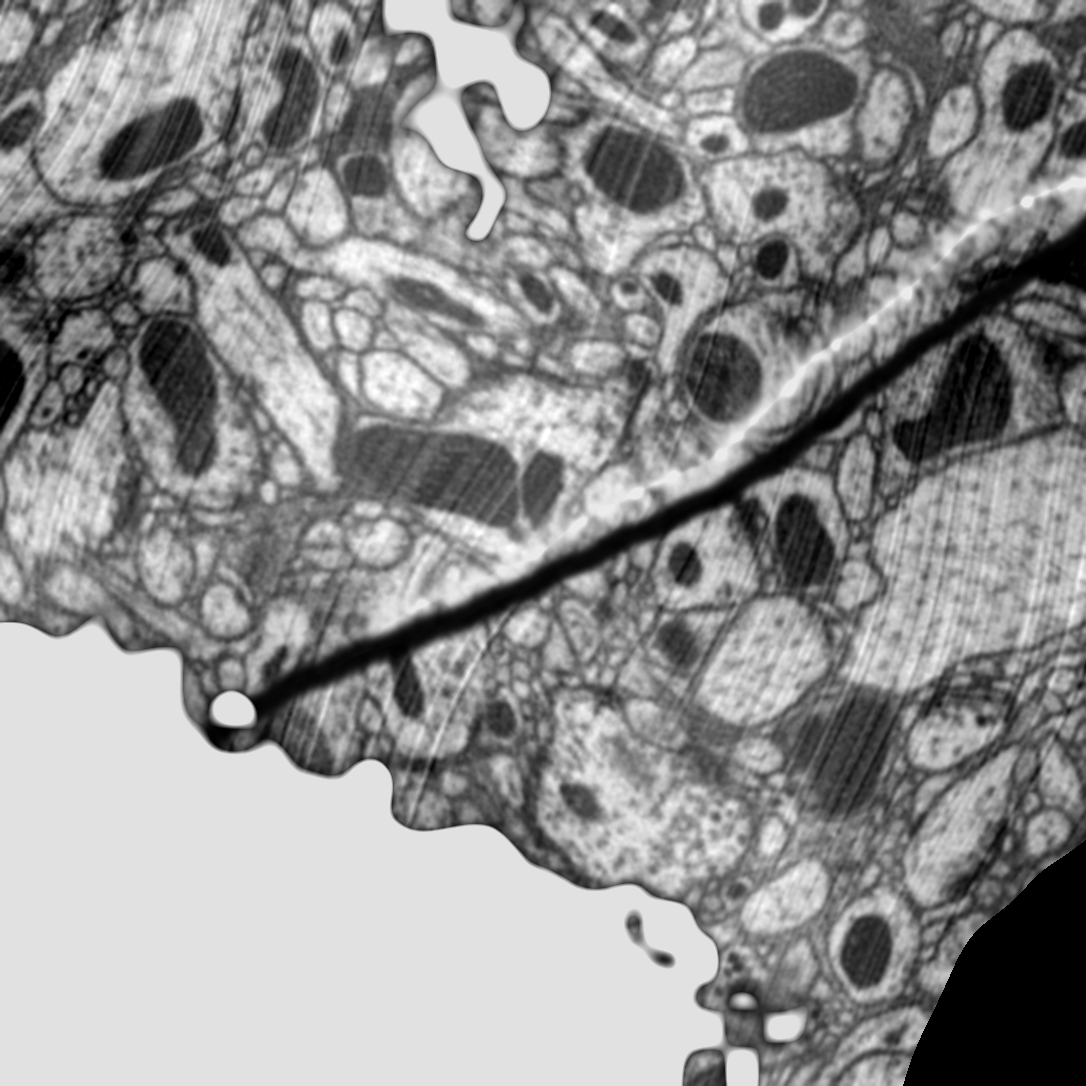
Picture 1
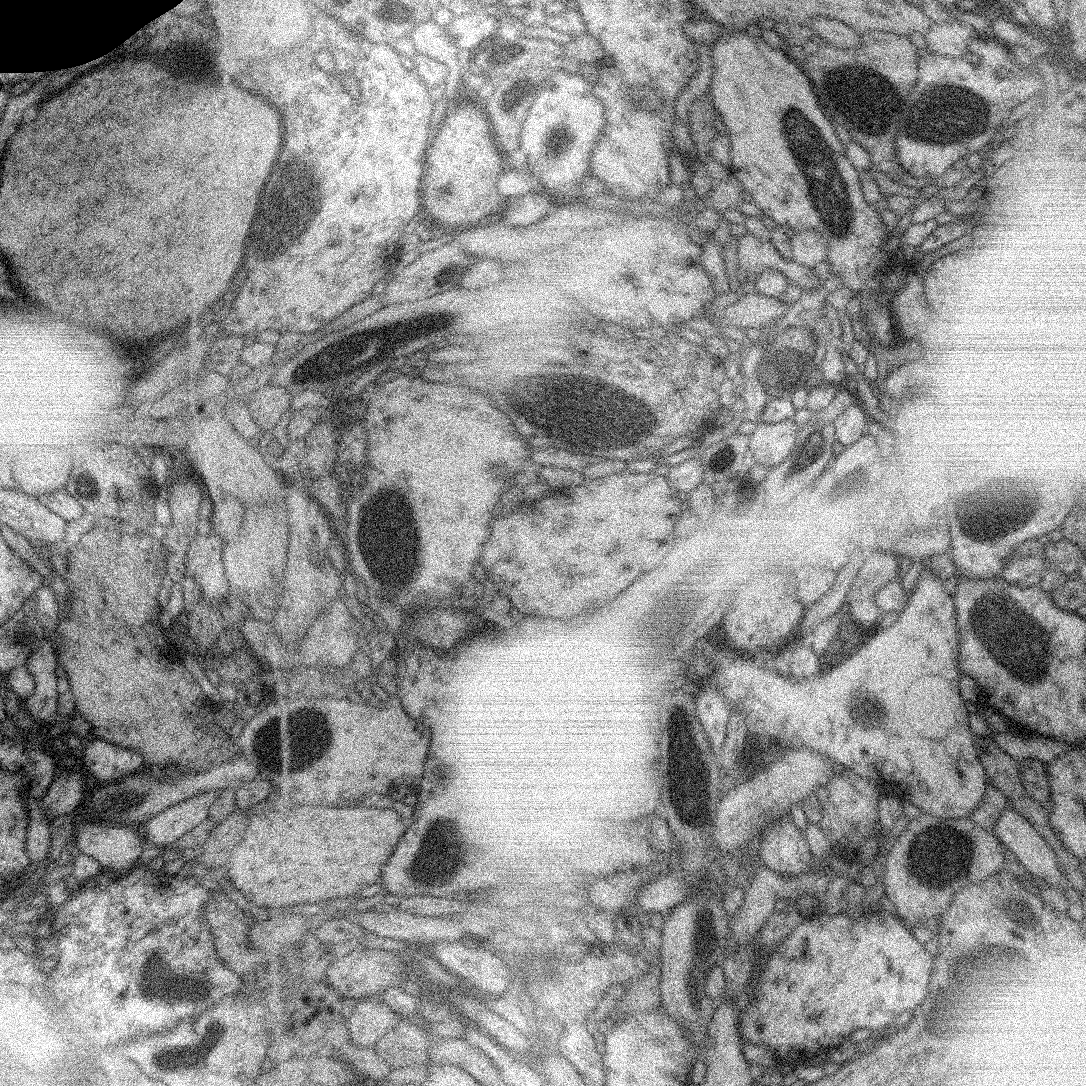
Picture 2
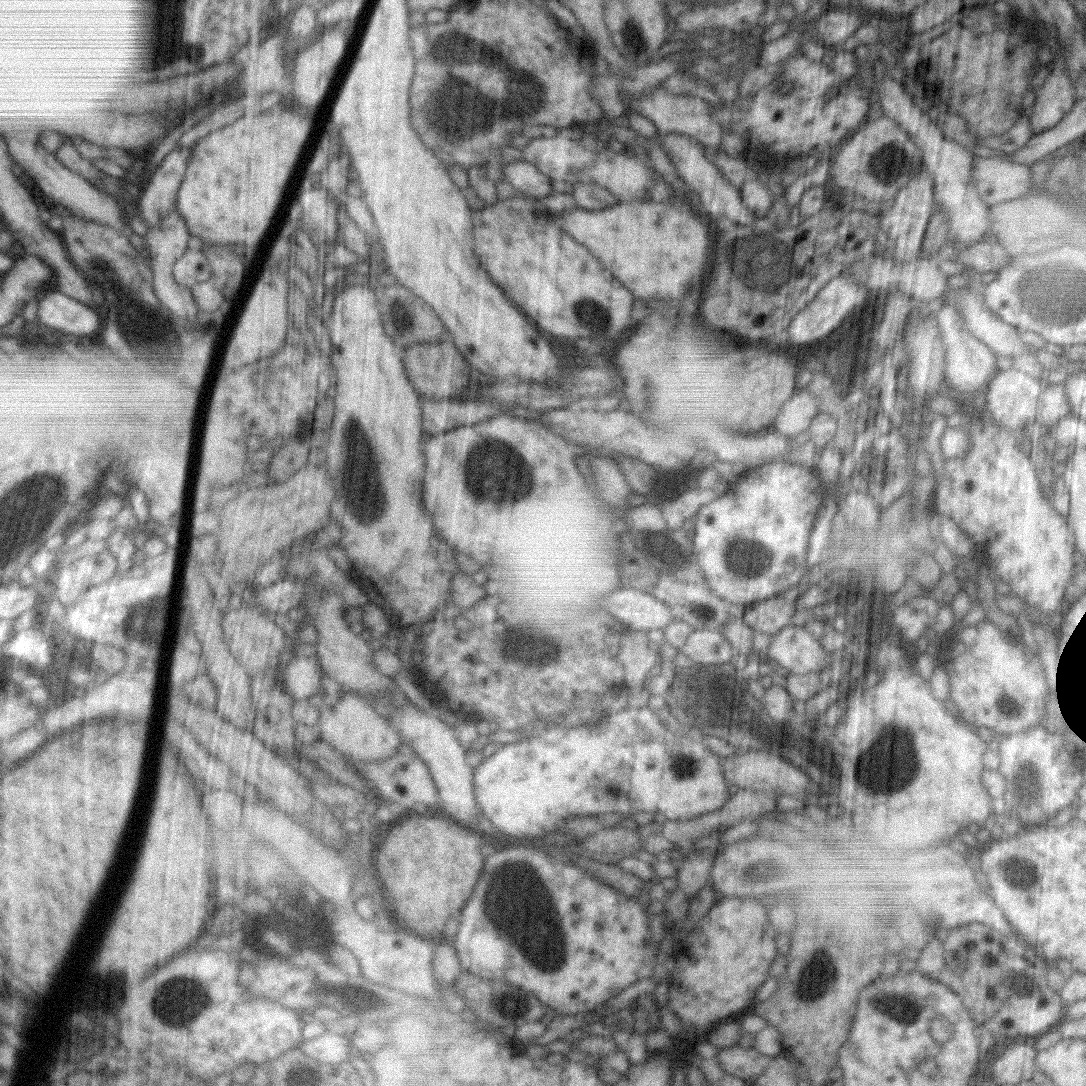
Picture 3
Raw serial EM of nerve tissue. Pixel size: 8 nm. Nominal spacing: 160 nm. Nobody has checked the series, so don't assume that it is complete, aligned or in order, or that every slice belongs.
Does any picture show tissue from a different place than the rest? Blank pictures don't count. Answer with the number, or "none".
1

